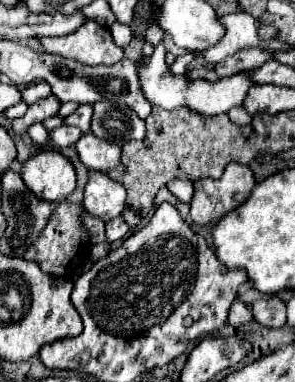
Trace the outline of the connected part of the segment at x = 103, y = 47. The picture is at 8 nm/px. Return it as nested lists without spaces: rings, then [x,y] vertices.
[[[93,19],[85,29],[77,29],[77,33],[69,37],[45,37],[41,45],[47,53],[75,59],[85,65],[113,65],[123,59],[123,49],[117,47],[111,33]]]

